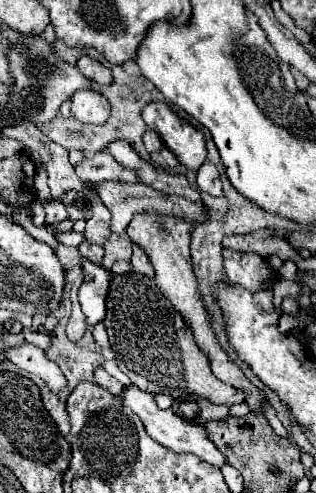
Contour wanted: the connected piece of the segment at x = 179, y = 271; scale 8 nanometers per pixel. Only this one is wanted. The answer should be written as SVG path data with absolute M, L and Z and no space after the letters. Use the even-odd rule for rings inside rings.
M140 213L132 219L132 223L128 225L128 235L130 239L140 245L154 271L156 271L156 285L160 287L160 291L170 299L170 303L174 305L176 311L180 311L186 327L194 333L194 339L198 343L198 347L202 349L202 353L210 359L210 367L212 367L212 373L222 381L222 383L228 383L232 387L238 387L246 393L246 403L250 407L252 413L262 413L264 405L266 405L266 393L258 387L254 387L246 377L244 373L240 371L240 367L226 355L226 351L220 347L216 335L214 335L214 329L212 329L212 319L208 317L208 311L206 311L206 305L200 297L200 291L198 291L198 279L192 271L192 261L190 261L190 231L194 229L192 223L184 221L184 219L176 219L172 215L162 215L162 213Z

